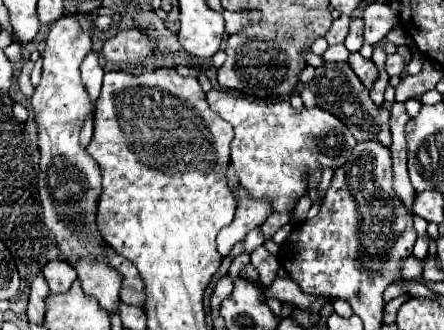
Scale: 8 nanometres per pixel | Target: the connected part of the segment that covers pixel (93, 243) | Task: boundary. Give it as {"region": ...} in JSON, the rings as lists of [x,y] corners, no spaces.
{"region":[[[62,16],[50,24],[46,50],[42,52],[42,80],[30,98],[40,150],[40,182],[38,192],[44,210],[44,224],[54,234],[60,258],[78,274],[86,296],[94,296],[108,314],[120,306],[120,272],[106,260],[106,240],[96,222],[96,208],[102,192],[102,168],[90,158],[80,144],[80,130],[92,112],[92,100],[80,80],[80,64],[92,50],[92,40],[82,32],[72,16]]]}

